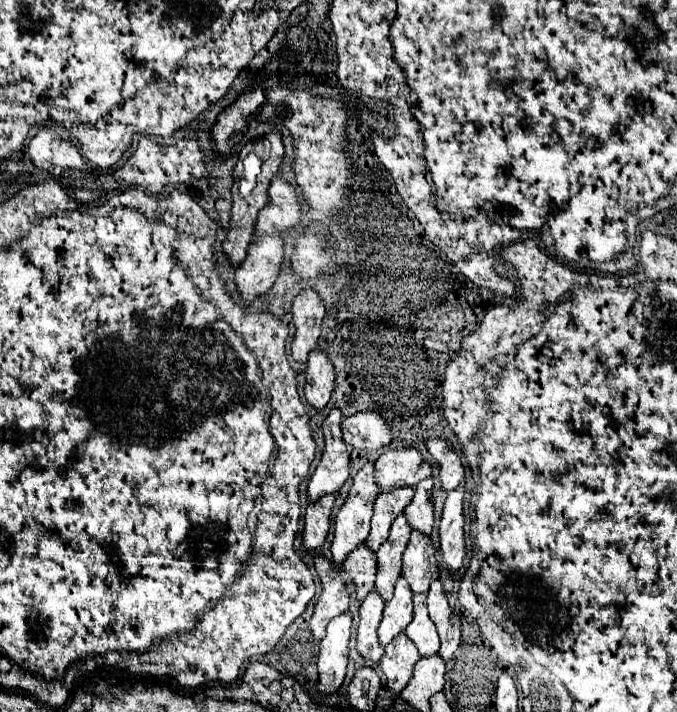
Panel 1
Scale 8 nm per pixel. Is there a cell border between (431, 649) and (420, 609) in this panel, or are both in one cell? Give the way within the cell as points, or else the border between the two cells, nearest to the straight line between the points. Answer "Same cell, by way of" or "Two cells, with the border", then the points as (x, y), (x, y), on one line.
Same cell, by way of (425, 629)

